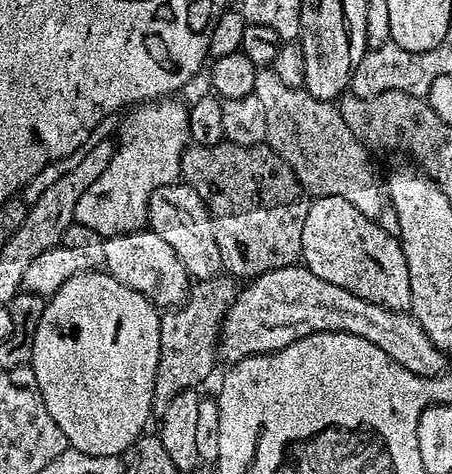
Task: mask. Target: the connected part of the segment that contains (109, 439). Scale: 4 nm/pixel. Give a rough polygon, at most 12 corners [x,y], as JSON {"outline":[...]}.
{"outline":[[104,269],[49,296],[29,366],[67,444],[152,419],[159,308]]}

